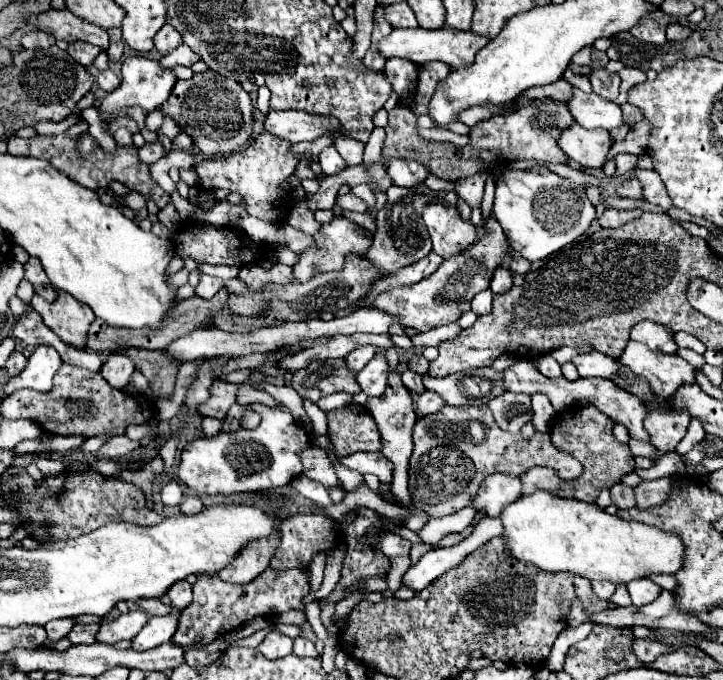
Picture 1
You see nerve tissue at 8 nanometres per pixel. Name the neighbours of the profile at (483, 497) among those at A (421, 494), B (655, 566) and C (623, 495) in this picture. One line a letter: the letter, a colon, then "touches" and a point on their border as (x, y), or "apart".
A: touches (490, 475)
B: touches (508, 504)
C: apart

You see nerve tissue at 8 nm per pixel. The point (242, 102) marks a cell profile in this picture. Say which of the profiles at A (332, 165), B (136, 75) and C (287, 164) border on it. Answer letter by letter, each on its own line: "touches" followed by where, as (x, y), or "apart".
A: apart
B: touches (170, 93)
C: touches (231, 154)

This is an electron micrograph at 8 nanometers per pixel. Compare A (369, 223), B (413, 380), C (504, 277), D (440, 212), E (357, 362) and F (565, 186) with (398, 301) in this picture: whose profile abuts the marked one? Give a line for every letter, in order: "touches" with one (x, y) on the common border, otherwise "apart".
A: apart
B: apart
C: touches (493, 276)
D: touches (460, 252)
E: apart
F: touches (503, 231)

